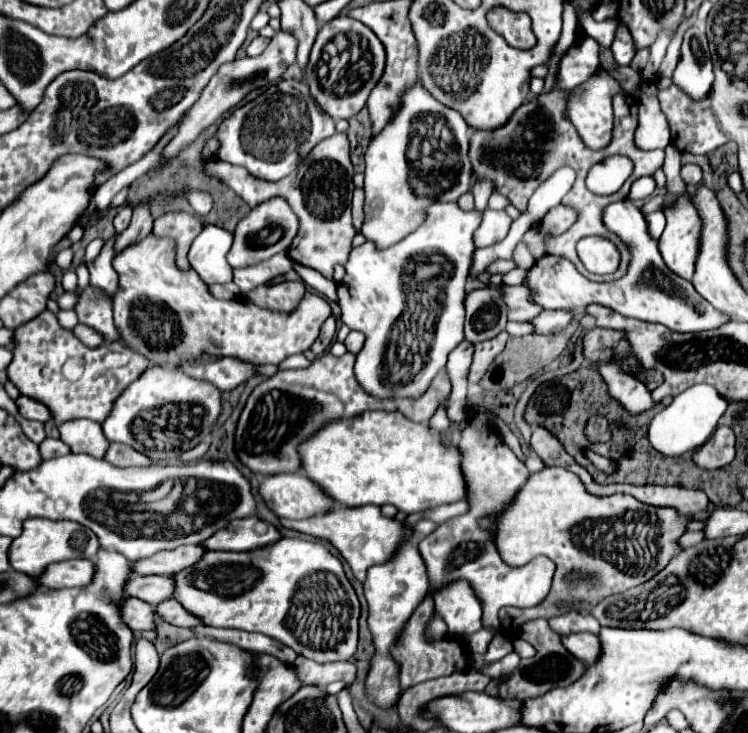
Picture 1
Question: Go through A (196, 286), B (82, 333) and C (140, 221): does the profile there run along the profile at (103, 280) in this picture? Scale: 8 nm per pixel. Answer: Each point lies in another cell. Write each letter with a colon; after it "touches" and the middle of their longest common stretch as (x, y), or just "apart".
A: touches (116, 274)
B: apart
C: touches (113, 246)

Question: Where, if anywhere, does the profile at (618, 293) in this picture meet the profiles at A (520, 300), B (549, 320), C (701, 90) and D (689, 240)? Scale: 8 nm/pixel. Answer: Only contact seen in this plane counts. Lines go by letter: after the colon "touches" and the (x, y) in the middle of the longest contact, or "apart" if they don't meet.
A: touches (533, 295)
B: touches (556, 309)
C: apart
D: touches (668, 266)

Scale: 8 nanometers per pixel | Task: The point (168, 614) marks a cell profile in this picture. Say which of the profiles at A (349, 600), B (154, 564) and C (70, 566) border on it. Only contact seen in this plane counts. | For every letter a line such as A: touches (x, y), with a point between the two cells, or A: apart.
A: touches (189, 610)
B: apart
C: apart

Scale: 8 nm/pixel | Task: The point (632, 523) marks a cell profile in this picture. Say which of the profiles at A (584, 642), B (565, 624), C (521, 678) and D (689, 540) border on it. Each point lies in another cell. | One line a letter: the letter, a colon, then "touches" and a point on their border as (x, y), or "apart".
A: apart
B: touches (558, 615)
C: touches (530, 620)
D: touches (678, 541)

